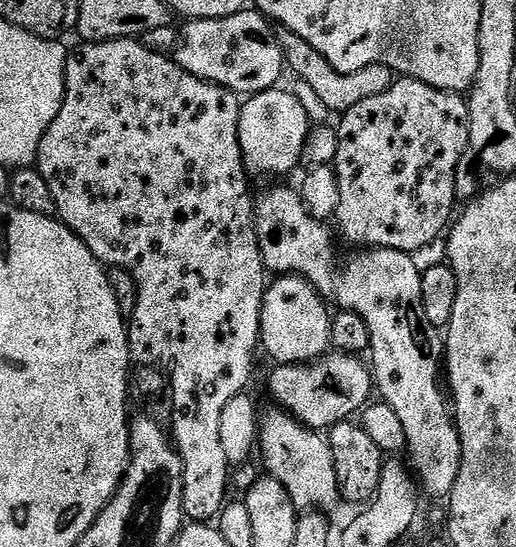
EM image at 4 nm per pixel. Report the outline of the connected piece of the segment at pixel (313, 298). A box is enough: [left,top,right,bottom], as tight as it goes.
[260,275,332,364]

